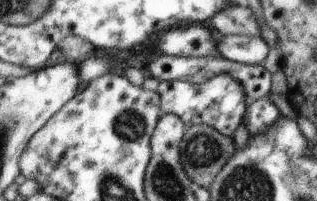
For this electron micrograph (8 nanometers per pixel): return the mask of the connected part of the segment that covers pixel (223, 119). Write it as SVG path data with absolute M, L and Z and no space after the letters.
M219 74L199 84L189 84L182 80L160 82L156 91L161 100L159 106L161 115L175 114L187 124L187 127L188 125L207 124L227 137L231 136L241 124L247 106L247 96L243 85L239 80L231 78L229 74Z

